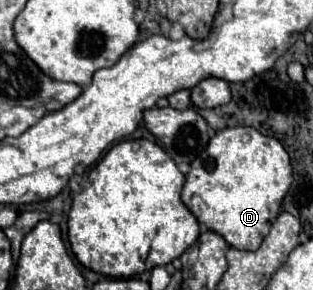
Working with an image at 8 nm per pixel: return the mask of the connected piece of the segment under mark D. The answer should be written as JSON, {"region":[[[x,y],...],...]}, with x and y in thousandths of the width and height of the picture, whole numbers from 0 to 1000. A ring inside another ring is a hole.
{"region":[[[744,434],[693,448],[649,531],[610,559],[610,593],[597,600],[578,690],[642,772],[712,814],[732,848],[757,862],[821,862],[840,821],[859,807],[859,786],[898,724],[904,676],[917,669],[930,628],[936,579],[923,559],[923,531],[885,476],[840,469],[796,434]]]}

